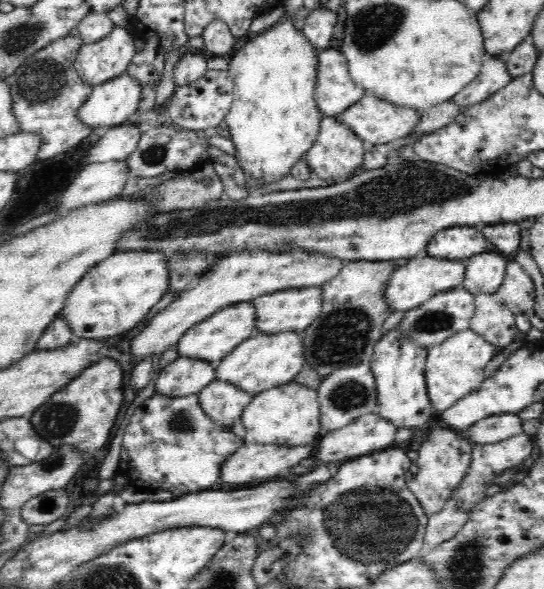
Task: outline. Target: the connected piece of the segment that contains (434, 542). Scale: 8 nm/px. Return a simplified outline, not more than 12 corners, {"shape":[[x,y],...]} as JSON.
{"shape":[[454,497],[428,517],[426,549],[454,538],[469,520]]}

